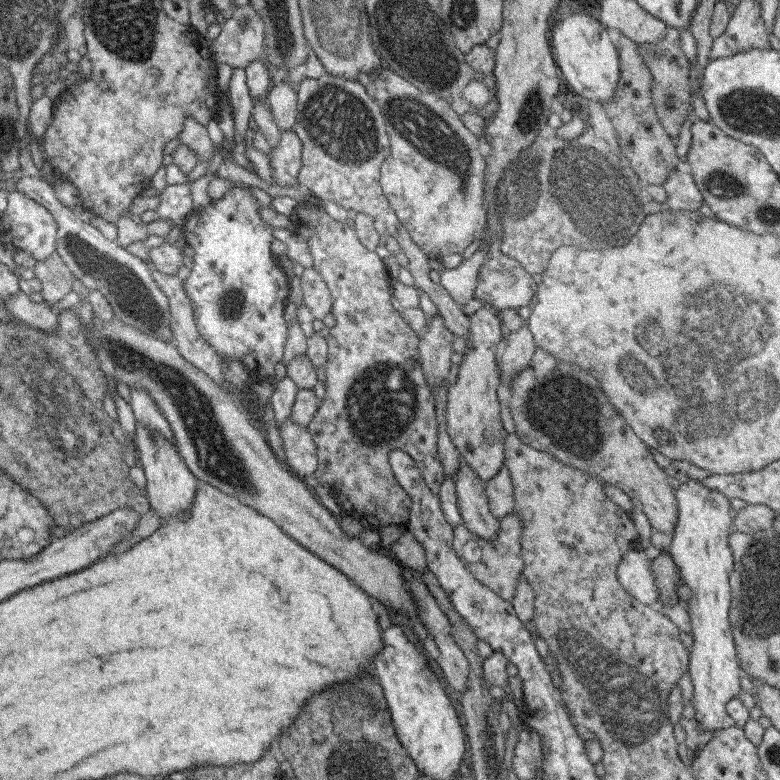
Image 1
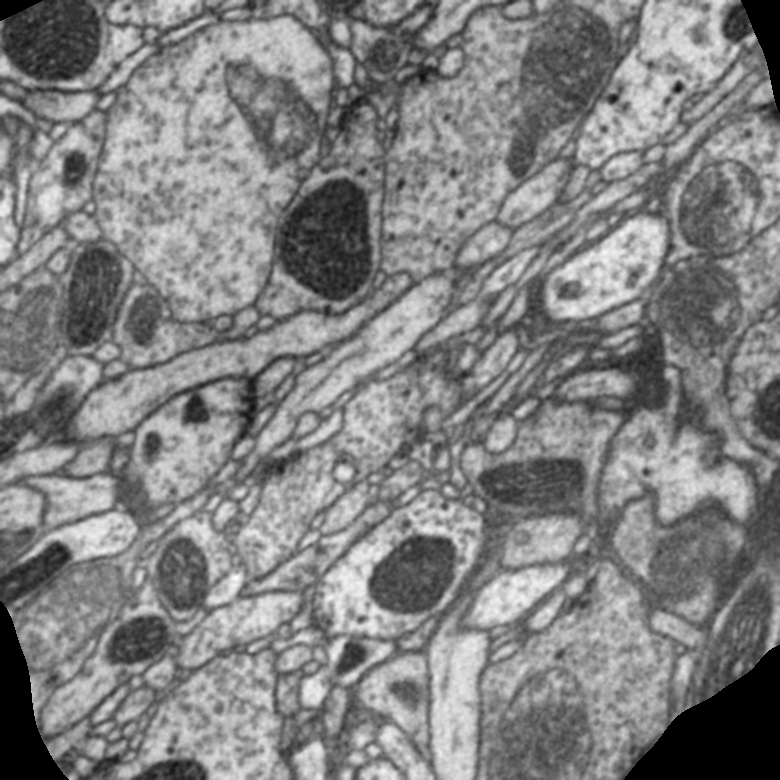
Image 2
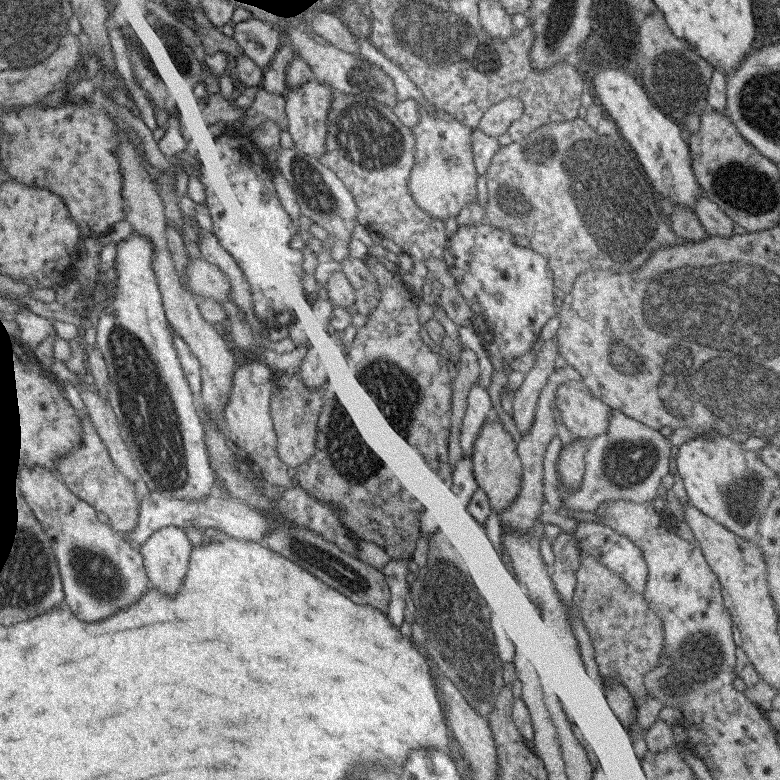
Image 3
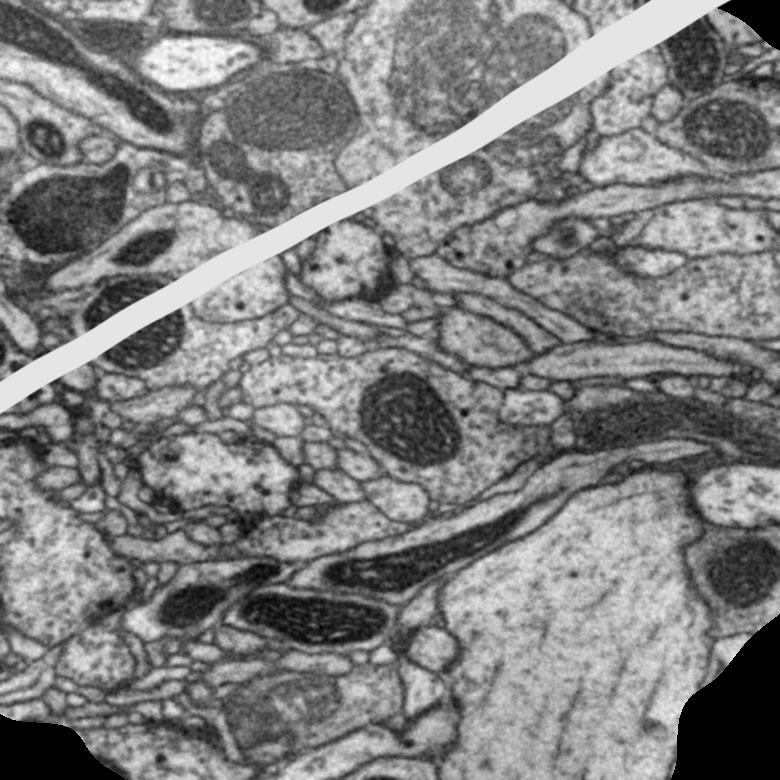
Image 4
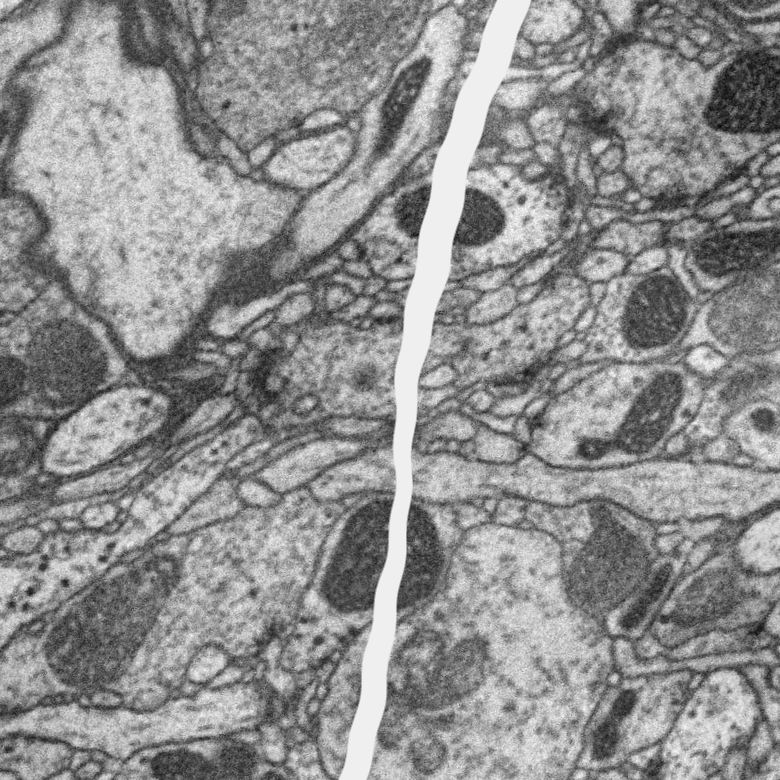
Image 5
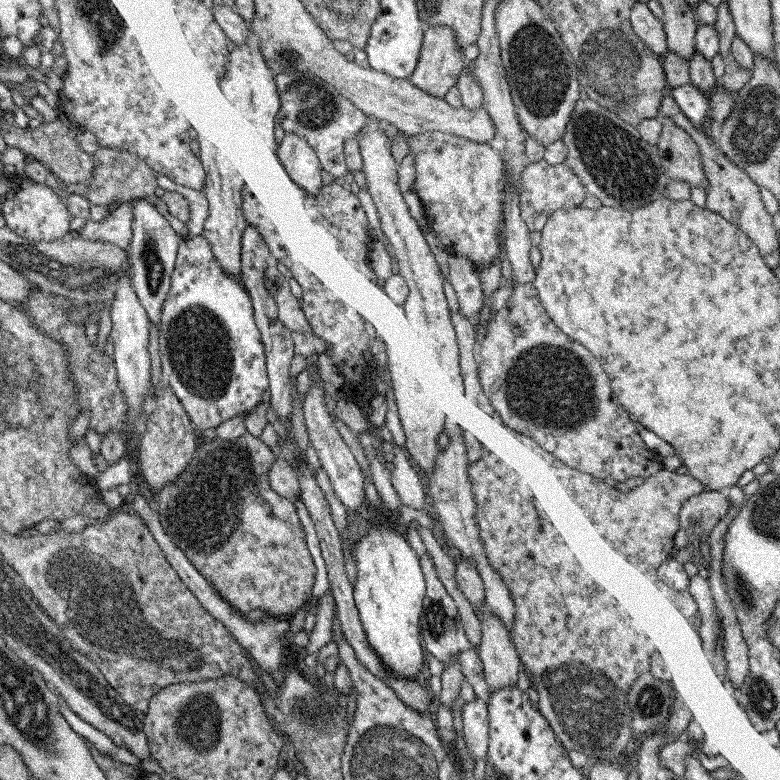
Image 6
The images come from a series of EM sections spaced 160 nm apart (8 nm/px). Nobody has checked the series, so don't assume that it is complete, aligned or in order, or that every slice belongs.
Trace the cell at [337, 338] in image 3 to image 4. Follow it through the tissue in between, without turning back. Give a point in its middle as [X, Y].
[362, 468]

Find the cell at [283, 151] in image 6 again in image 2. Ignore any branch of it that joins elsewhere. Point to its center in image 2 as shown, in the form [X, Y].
[228, 591]

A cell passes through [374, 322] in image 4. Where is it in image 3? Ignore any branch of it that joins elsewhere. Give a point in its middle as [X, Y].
[478, 403]

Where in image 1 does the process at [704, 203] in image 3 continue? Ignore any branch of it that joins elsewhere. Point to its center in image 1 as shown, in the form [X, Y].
[682, 195]

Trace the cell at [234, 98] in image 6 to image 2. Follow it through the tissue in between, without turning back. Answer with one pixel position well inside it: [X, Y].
[235, 625]

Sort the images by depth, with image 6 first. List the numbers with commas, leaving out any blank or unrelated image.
6, 2, 5, 1, 4, 3

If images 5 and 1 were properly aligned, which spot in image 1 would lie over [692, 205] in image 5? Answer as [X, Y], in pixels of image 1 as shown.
[227, 79]

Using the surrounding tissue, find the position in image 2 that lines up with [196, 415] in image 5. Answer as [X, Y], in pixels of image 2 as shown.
[551, 296]

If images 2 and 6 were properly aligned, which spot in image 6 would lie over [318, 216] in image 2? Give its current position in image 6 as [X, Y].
[588, 394]

